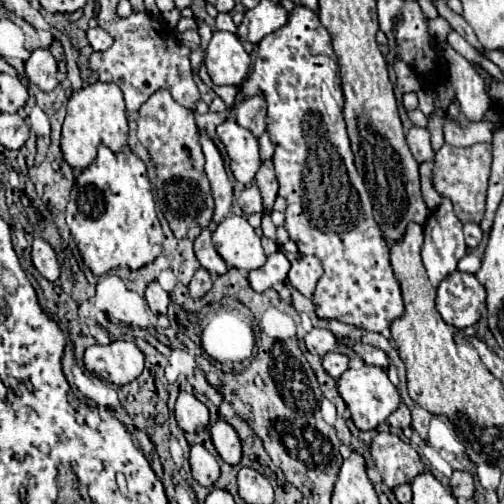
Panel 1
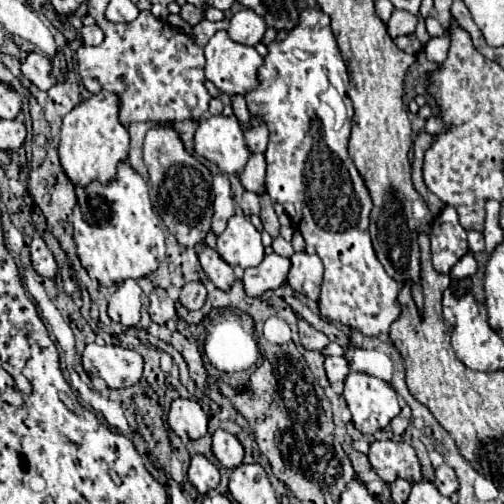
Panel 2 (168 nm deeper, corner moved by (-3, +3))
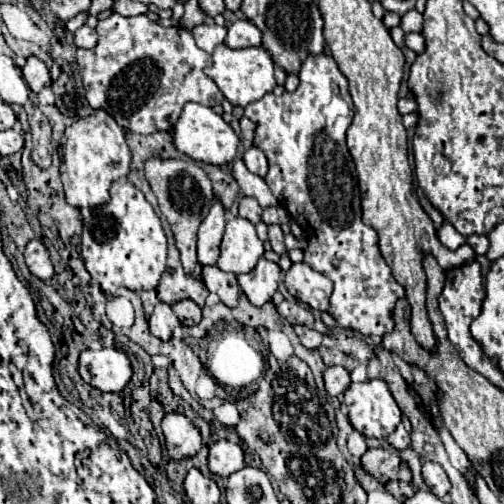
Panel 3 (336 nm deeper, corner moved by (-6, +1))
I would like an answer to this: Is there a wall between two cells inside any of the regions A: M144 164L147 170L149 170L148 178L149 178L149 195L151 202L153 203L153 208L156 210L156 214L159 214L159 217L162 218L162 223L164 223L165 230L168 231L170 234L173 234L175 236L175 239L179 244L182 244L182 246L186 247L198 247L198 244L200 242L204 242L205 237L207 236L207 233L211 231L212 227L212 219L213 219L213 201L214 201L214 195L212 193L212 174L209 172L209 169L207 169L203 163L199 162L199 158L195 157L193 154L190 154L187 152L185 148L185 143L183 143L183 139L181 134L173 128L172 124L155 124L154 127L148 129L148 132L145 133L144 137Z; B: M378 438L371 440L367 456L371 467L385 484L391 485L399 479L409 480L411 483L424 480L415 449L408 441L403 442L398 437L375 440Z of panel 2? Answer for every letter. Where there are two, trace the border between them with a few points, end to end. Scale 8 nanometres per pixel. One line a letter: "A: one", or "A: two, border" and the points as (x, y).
A: one
B: one

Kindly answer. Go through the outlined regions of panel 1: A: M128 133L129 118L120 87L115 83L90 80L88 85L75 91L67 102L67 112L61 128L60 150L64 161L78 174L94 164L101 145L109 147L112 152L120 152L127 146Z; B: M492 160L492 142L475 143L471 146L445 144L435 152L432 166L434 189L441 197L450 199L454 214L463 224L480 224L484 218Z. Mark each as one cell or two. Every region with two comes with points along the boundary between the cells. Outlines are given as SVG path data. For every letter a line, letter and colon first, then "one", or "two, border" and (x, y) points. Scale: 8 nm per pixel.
A: one
B: one

